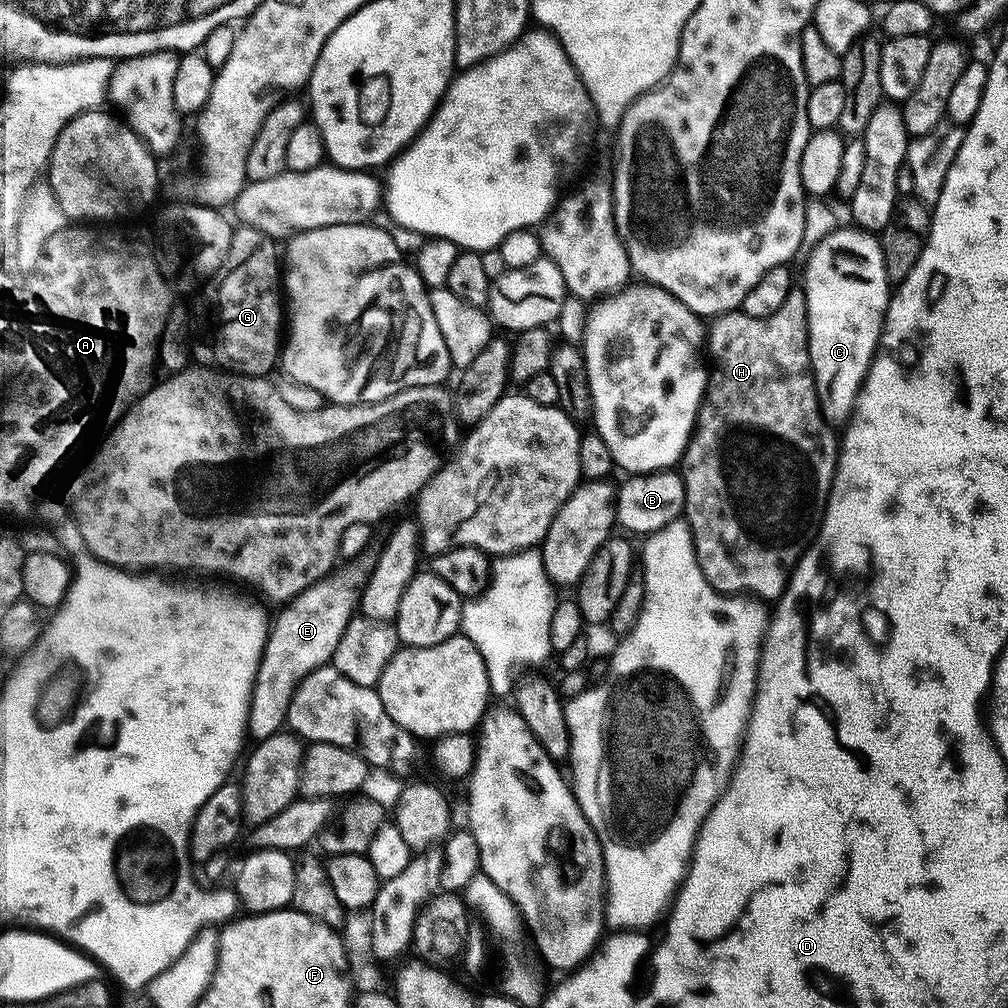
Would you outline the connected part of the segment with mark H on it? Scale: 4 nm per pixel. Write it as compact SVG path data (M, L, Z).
M794 286L790 294L786 294L786 302L774 310L766 318L750 318L742 310L725 312L715 317L706 332L706 348L710 360L716 363L708 377L708 391L704 394L704 402L700 405L698 423L688 441L688 449L684 451L682 475L684 478L684 510L683 519L692 529L692 545L696 547L696 561L710 586L725 594L747 594L764 602L775 602L786 590L788 580L800 561L808 545L816 539L820 524L824 520L824 507L828 505L828 492L832 488L832 480L836 477L836 461L838 459L838 436L831 427L824 423L824 415L820 412L820 400L816 397L816 378L812 374L812 363L808 353L808 303L804 297L804 289Z

